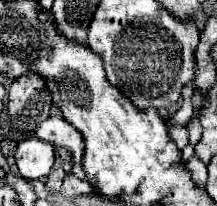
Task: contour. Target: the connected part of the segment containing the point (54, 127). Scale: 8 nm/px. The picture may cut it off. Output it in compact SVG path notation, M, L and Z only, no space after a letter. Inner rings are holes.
M53 115L49 119L45 119L37 129L35 129L35 137L41 141L47 141L55 147L63 147L71 153L73 159L73 173L79 179L85 179L85 171L81 167L81 159L85 153L85 143L83 143L83 135L69 125L63 117Z

